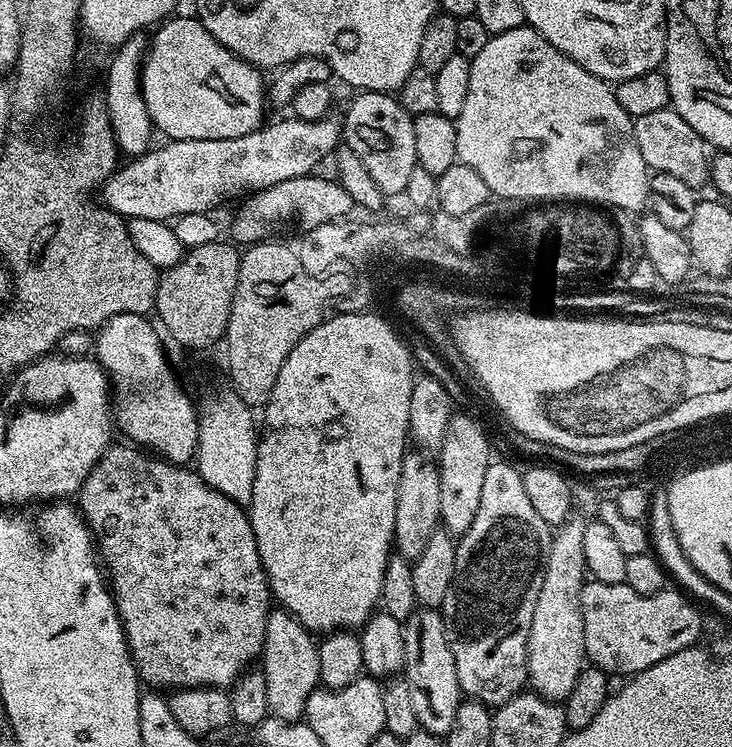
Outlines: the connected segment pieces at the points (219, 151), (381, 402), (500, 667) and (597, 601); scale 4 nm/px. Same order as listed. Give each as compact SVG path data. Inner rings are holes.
M329 114L321 118L321 120L298 120L295 118L287 118L288 120L280 120L277 124L265 123L263 126L256 128L250 134L242 134L242 138L226 138L225 140L168 140L164 142L161 148L153 147L144 153L143 156L137 156L127 161L128 165L117 167L112 177L102 186L104 192L103 207L109 208L112 212L125 218L154 218L165 222L175 221L177 218L192 215L195 212L211 213L215 204L223 202L227 196L236 196L239 192L243 194L249 193L251 190L259 190L274 186L275 183L284 182L286 179L298 178L299 176L307 176L317 171L319 164L324 159L331 157L333 153L340 148L342 144L342 124L339 119L335 120L335 115Z
M372 310L363 312L341 311L333 314L321 322L282 362L282 370L278 370L278 382L274 382L272 396L263 409L263 429L259 437L254 459L254 494L252 501L246 506L249 520L252 521L254 538L258 546L260 561L264 572L268 575L270 596L279 607L285 608L302 626L306 626L313 634L327 634L341 630L356 630L364 625L377 611L382 594L382 577L386 575L386 562L394 552L394 510L398 498L398 482L400 481L400 467L404 461L406 445L409 443L410 433L410 394L412 393L412 356L406 345L400 341L400 336L380 316L375 316Z
M492 462L486 470L483 479L481 505L474 514L474 522L464 535L459 537L456 546L456 570L457 574L452 579L450 590L446 590L446 598L442 605L442 615L446 626L446 638L450 642L450 654L454 654L454 670L458 670L458 686L465 697L478 700L489 706L499 706L510 702L510 698L517 696L528 684L528 635L530 634L530 618L534 618L534 602L538 602L538 590L542 586L542 574L544 573L544 557L546 546L552 543L552 532L542 518L530 506L530 498L526 498L526 490L522 486L522 472L512 464L498 464Z
M589 579L582 586L580 609L582 610L582 626L584 627L584 655L595 667L613 677L631 678L637 672L654 666L654 662L662 662L670 654L678 654L678 650L691 648L700 636L700 612L697 605L683 591L665 590L658 594L643 596L628 584L607 584Z

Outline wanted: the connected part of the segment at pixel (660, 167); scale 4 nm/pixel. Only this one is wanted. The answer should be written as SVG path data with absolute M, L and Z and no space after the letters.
M670 106L662 110L654 110L650 114L635 117L632 133L638 142L638 150L642 150L642 158L652 172L672 174L686 186L700 190L710 180L710 152L698 130L690 127L690 122L682 118Z

